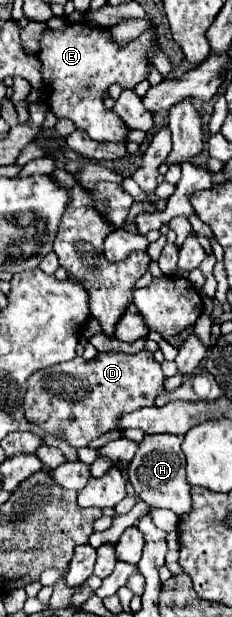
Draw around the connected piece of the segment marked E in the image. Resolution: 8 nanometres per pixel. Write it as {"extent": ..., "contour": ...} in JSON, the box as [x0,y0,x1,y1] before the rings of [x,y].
{"extent":[38,23,162,143],"contour":[[[68,23],[62,29],[46,29],[40,37],[40,51],[38,51],[38,59],[42,63],[40,73],[46,81],[46,103],[50,107],[50,111],[58,117],[58,119],[70,119],[74,123],[76,129],[86,131],[90,135],[90,139],[94,141],[116,141],[116,143],[126,143],[128,141],[128,125],[122,123],[120,115],[114,115],[114,111],[104,107],[104,91],[108,91],[108,87],[112,83],[122,85],[122,89],[134,89],[138,83],[142,83],[144,79],[148,79],[152,61],[150,55],[162,51],[162,45],[156,37],[156,31],[144,31],[140,37],[132,39],[128,45],[118,45],[112,39],[112,33],[108,27],[96,27],[96,25],[88,25],[88,23]]]}

